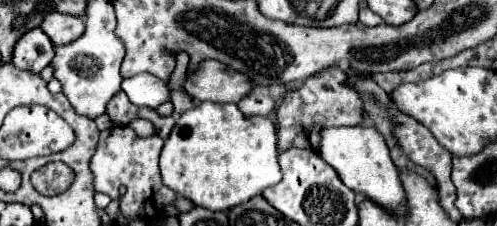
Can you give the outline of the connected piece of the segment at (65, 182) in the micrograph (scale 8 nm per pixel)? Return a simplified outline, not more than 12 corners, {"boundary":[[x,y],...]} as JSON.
{"boundary":[[56,161],[34,171],[30,181],[40,195],[58,195],[74,173]]}

